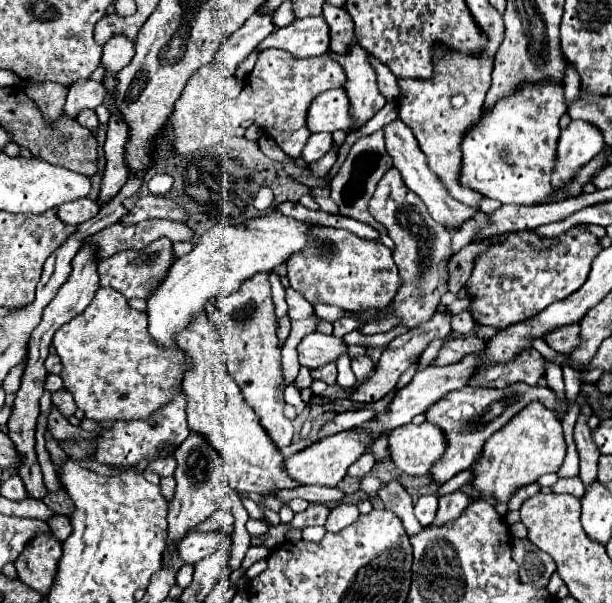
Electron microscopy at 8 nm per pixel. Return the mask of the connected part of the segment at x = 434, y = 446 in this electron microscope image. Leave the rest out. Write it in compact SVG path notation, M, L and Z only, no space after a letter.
M423 422L419 426L415 424L405 424L399 430L393 430L389 434L389 454L391 460L395 462L395 466L405 472L405 474L413 474L413 476L425 476L431 470L431 464L445 452L445 436L443 432L429 422Z

